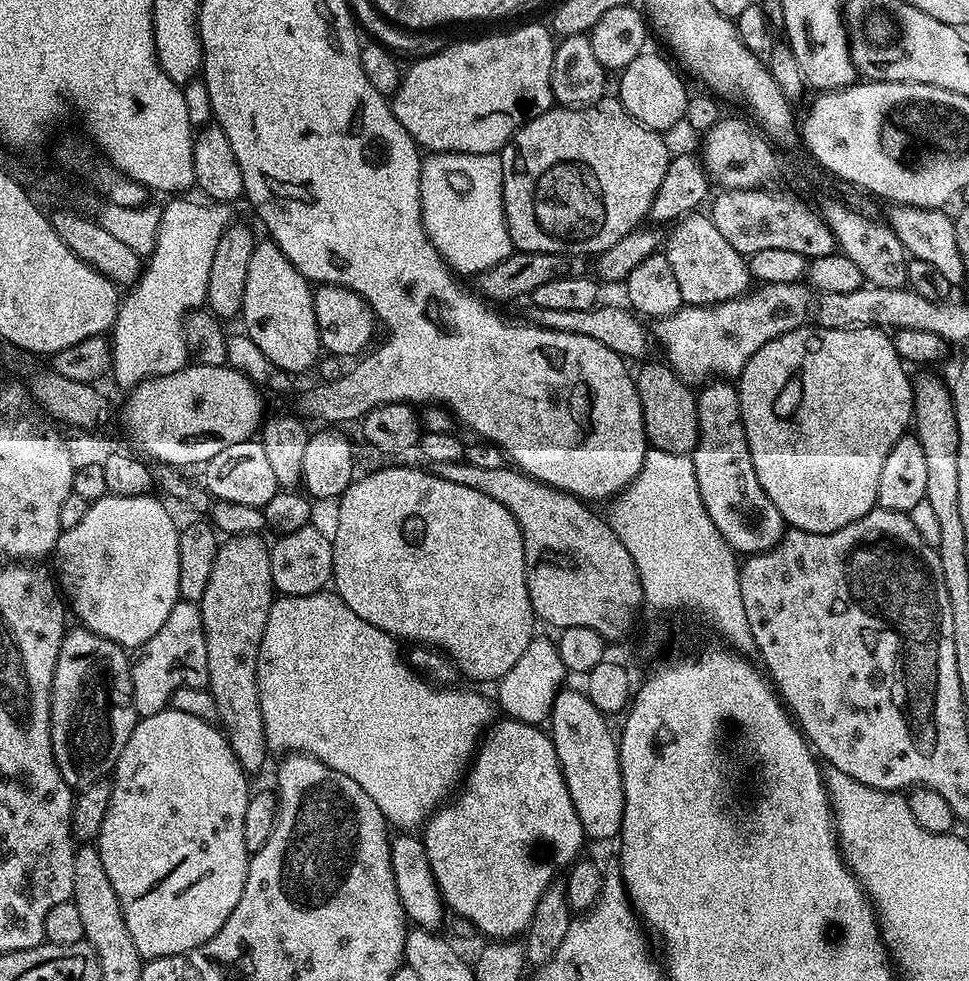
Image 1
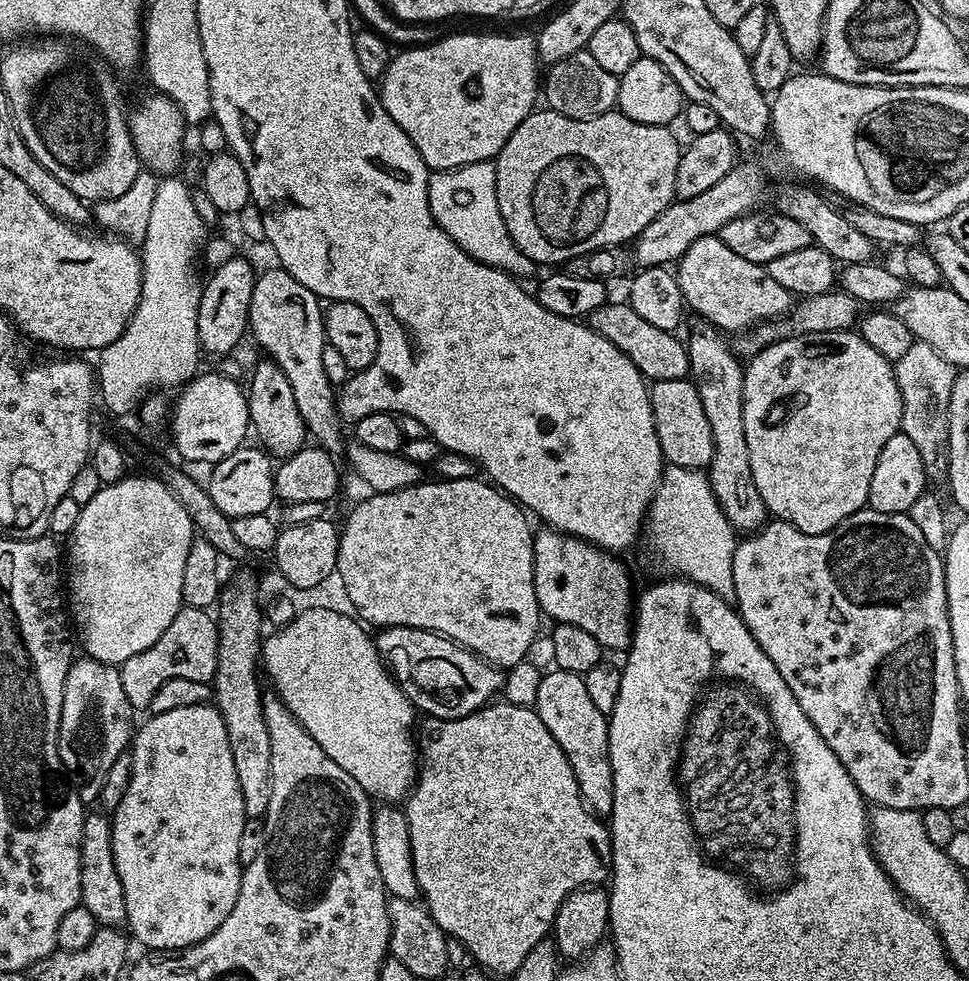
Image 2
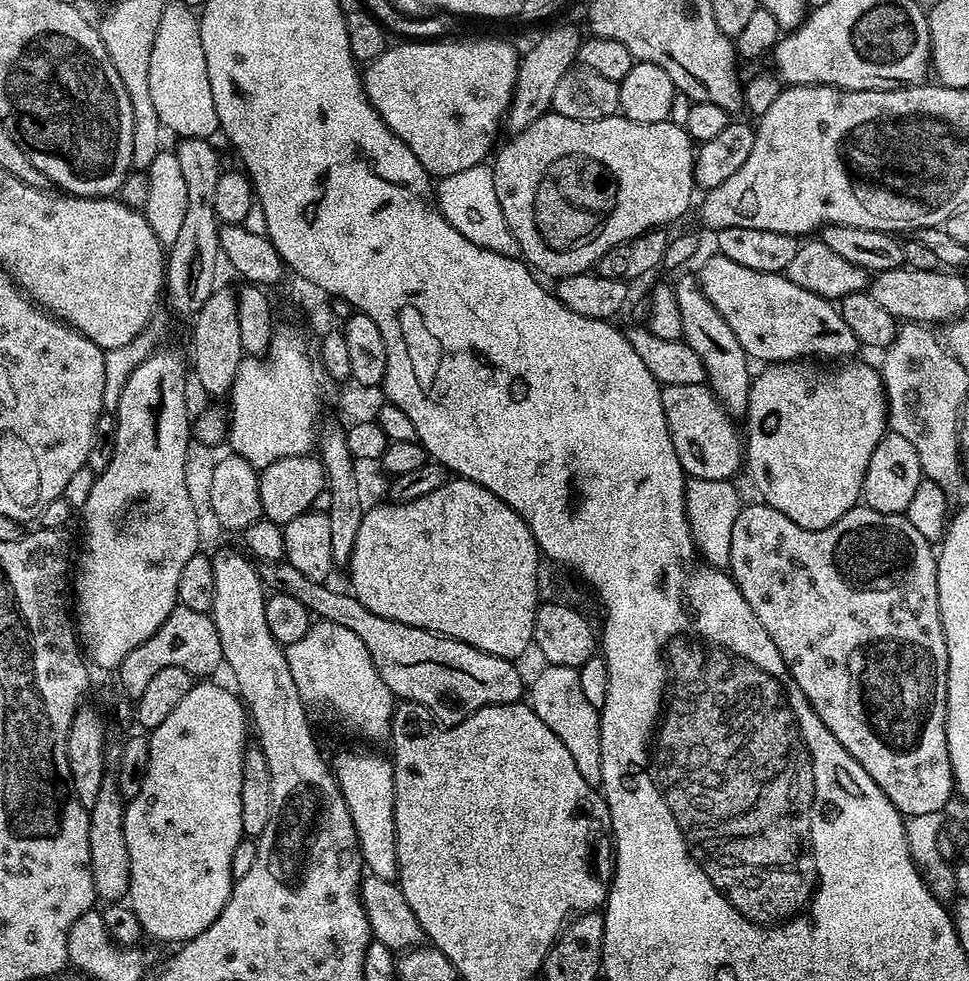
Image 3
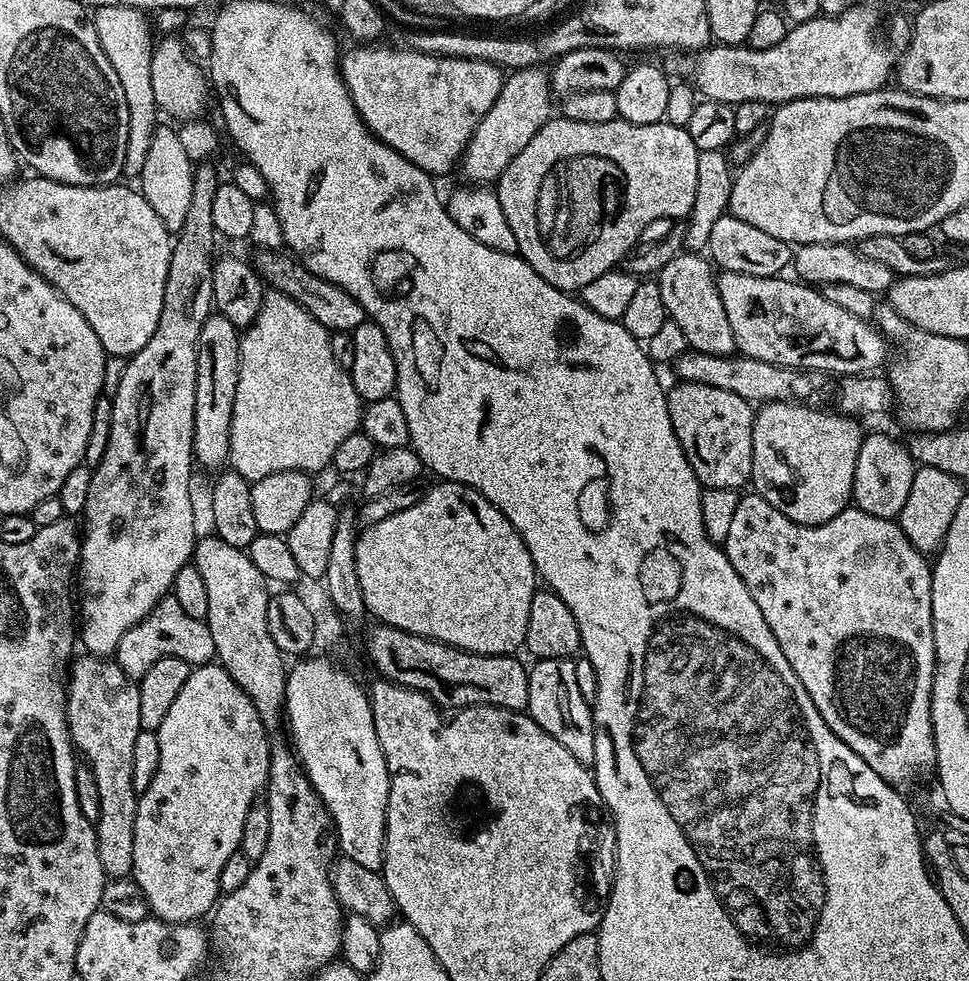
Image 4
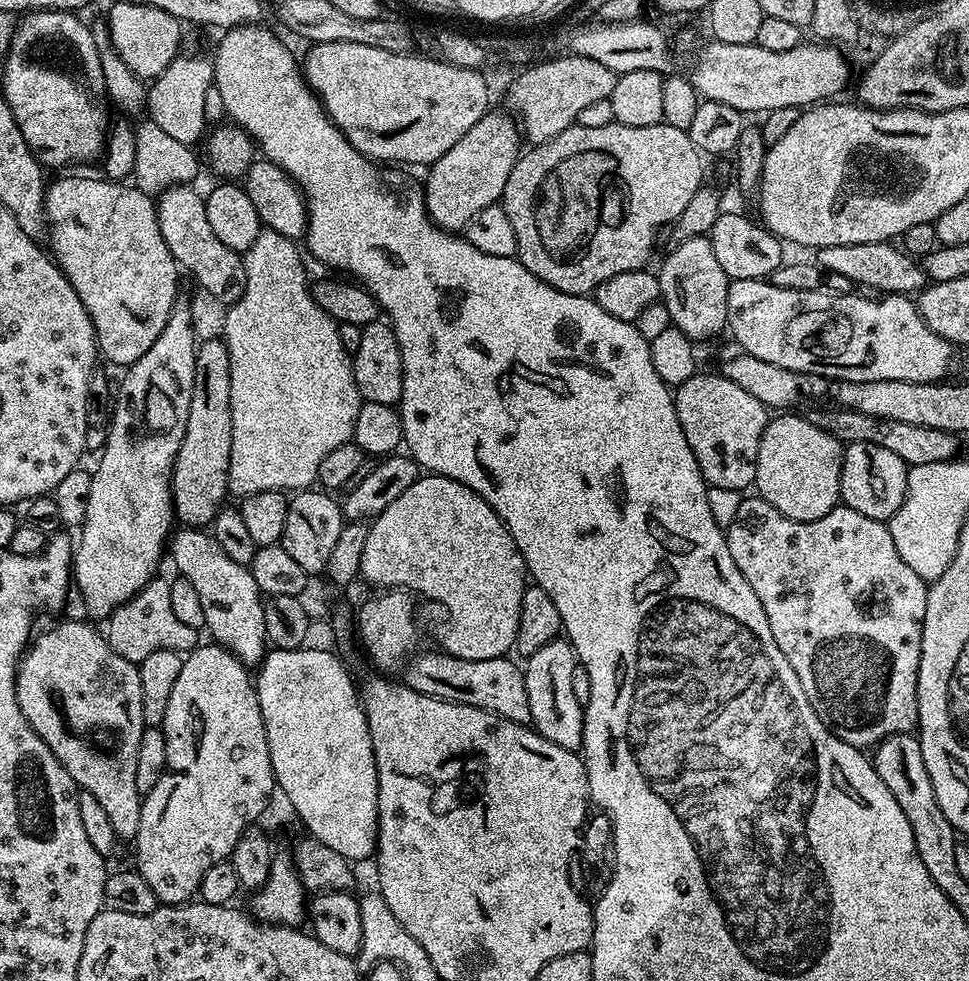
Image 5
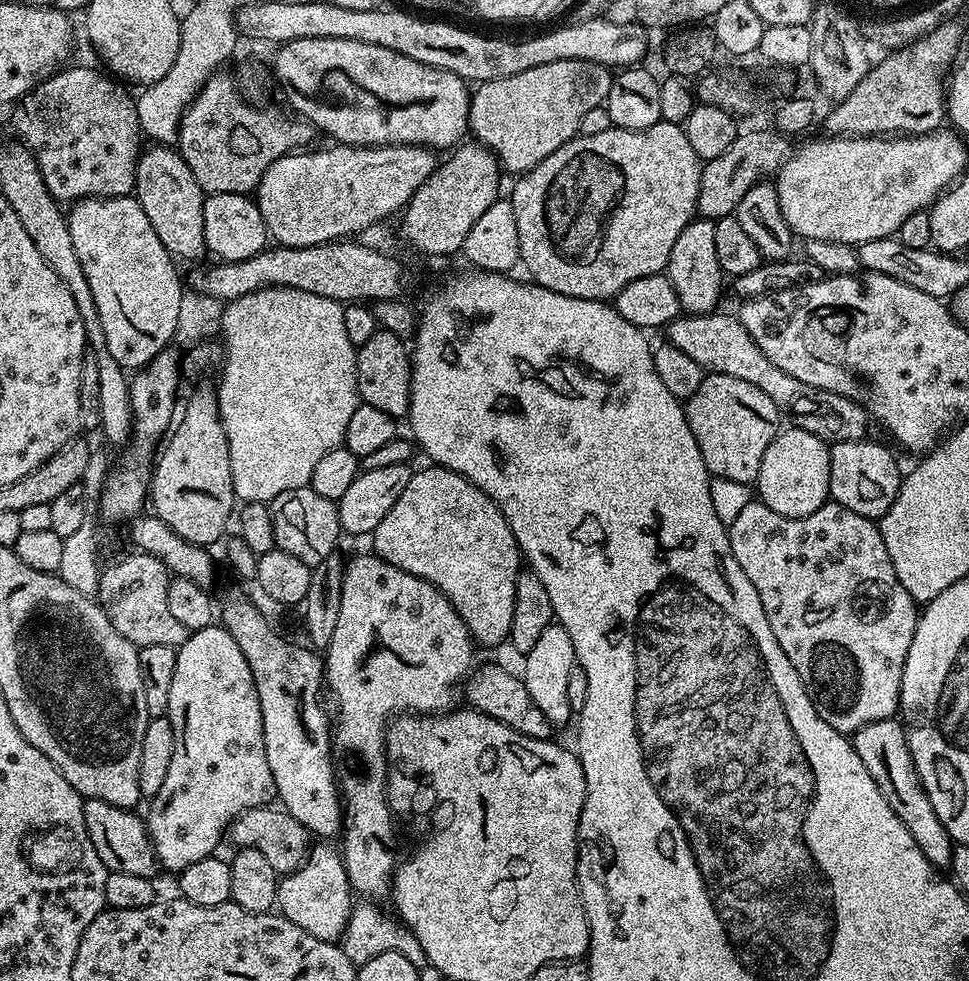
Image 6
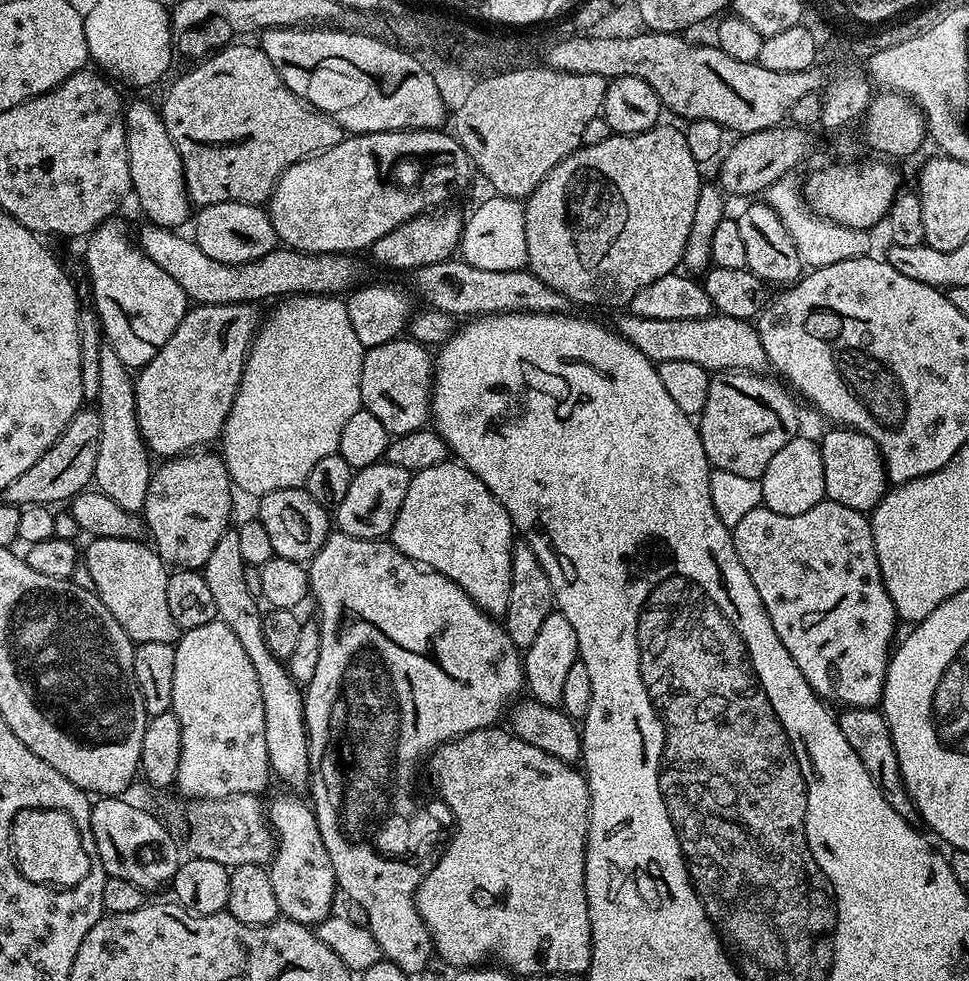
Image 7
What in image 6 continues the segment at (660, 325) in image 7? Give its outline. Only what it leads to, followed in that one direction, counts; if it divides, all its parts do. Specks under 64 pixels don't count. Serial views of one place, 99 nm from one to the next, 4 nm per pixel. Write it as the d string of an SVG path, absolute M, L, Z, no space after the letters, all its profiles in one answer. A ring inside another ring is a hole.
M723 310L703 312L701 316L681 314L667 325L667 332L667 343L678 346L678 350L683 350L688 357L694 358L694 362L698 362L705 373L730 374L730 378L742 378L742 382L758 386L758 390L762 390L762 394L768 395L770 402L778 406L781 417L791 427L806 430L829 445L863 440L869 435L868 427L873 427L872 417L858 402L842 394L798 382L794 374L778 370L778 366L774 366L774 362L770 362L770 358L762 354L758 342L750 338L750 330L742 326L739 315L727 316Z

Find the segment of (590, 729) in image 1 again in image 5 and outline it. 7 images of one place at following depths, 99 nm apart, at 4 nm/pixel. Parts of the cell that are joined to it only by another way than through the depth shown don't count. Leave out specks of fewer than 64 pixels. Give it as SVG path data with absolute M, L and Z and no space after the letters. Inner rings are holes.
M557 638L527 657L522 668L526 698L530 698L531 727L550 742L573 750L579 749L584 742L584 705L574 698L574 670L577 666L572 645L567 639Z

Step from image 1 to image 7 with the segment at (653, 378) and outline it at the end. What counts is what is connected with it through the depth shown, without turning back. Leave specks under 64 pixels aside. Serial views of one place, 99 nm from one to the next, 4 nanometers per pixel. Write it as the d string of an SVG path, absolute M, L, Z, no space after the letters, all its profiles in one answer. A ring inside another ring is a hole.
M733 371L718 372L711 377L698 427L702 450L706 450L708 463L715 471L759 481L766 474L766 466L770 466L770 458L801 431L800 412L792 401L793 393L779 379L770 377Z

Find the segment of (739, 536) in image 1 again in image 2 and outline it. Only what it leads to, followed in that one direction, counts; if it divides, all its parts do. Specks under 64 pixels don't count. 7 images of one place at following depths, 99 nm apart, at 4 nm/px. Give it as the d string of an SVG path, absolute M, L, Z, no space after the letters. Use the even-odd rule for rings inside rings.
M697 319L695 323L686 340L688 367L694 377L698 398L702 398L702 410L706 410L706 418L710 421L710 432L714 434L714 458L706 475L732 527L737 533L751 534L764 527L770 513L766 502L762 502L762 494L758 494L758 486L754 486L750 449L746 447L746 426L742 426L745 365L733 345L724 341L727 339L719 328L707 320Z

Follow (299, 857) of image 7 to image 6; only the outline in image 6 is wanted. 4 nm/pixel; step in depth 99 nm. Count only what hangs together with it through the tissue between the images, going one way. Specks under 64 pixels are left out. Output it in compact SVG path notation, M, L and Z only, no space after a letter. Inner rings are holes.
M316 842L311 845L308 858L296 872L289 872L280 880L280 889L276 891L276 902L279 915L286 917L294 926L302 926L306 934L314 934L319 940L339 941L350 922L353 905L354 889L348 880L348 872L344 868L344 857L339 851L331 848L331 843Z

